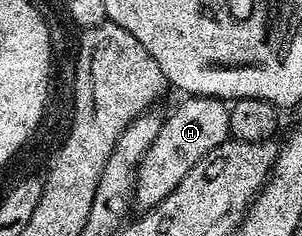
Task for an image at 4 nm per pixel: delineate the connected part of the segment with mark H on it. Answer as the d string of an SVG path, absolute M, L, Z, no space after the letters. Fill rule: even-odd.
M192 95L184 98L185 102L168 118L164 118L161 131L155 143L145 153L145 158L137 165L135 184L131 189L132 196L137 196L141 207L152 207L159 204L215 147L219 147L224 141L230 140L229 136L229 105L219 97L195 97Z

